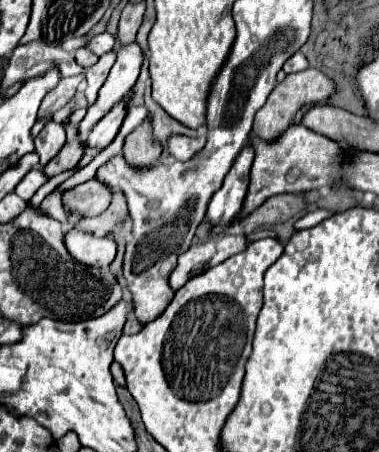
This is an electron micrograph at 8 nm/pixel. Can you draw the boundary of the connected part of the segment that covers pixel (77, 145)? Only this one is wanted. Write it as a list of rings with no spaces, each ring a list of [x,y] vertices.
[[[66,127],[66,143],[64,147],[60,149],[60,153],[44,167],[48,175],[58,175],[66,169],[72,169],[80,157],[84,153],[84,147],[82,147],[82,141],[78,139],[78,133],[76,133],[76,127]]]

